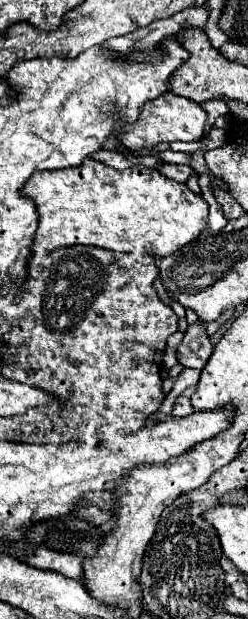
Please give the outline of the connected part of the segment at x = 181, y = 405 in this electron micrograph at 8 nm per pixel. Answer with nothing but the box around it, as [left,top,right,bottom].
[171,396,193,416]

